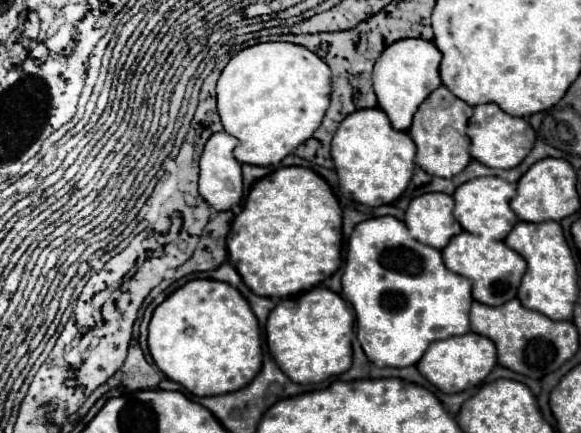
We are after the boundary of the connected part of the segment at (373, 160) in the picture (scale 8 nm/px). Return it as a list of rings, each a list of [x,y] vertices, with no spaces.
[[[360,109],[348,115],[332,141],[332,161],[341,191],[347,198],[368,205],[394,203],[408,187],[416,167],[416,145],[408,133],[396,131],[382,109]]]

